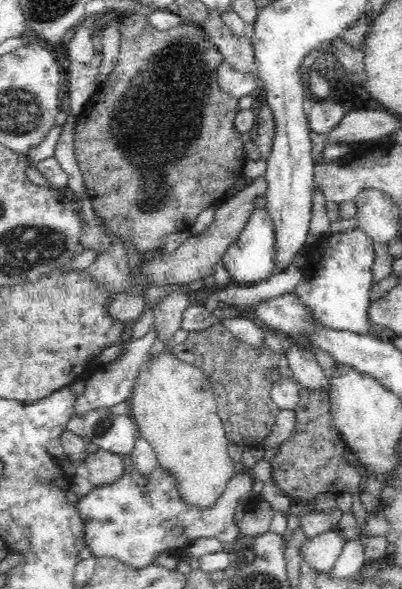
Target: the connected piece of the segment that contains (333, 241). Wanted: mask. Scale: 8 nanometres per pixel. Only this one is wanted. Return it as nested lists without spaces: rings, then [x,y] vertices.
[[[359,227],[327,234],[306,251],[306,280],[310,292],[302,292],[304,303],[310,306],[313,318],[332,330],[344,330],[368,335],[369,306],[372,302],[373,262],[376,257],[373,240]]]

